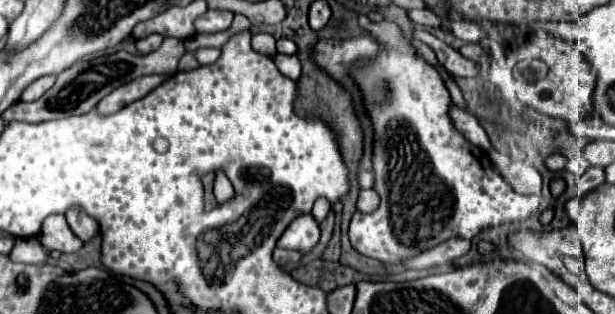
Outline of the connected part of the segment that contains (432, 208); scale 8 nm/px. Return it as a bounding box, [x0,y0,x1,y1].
[350,21,542,265]

